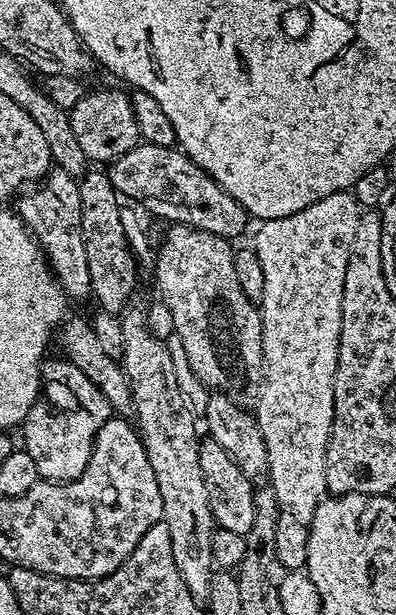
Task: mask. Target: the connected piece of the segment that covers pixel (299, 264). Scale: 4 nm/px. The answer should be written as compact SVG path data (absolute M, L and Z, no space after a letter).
M351 191L335 192L330 198L298 210L286 218L266 220L256 232L254 250L262 262L264 298L259 301L262 322L264 378L255 397L254 415L261 430L268 455L267 479L276 491L283 511L294 514L301 522L311 520L314 510L328 492L326 450L334 418L334 374L338 366L338 346L342 330L342 290L346 282L346 262L350 242L358 230L361 207Z

